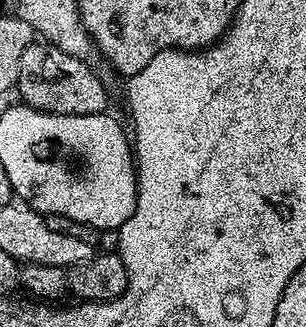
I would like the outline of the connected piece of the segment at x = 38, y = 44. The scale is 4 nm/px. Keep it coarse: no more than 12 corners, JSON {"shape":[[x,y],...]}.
{"shape":[[46,40],[17,94],[46,114],[101,114],[104,79]]}

